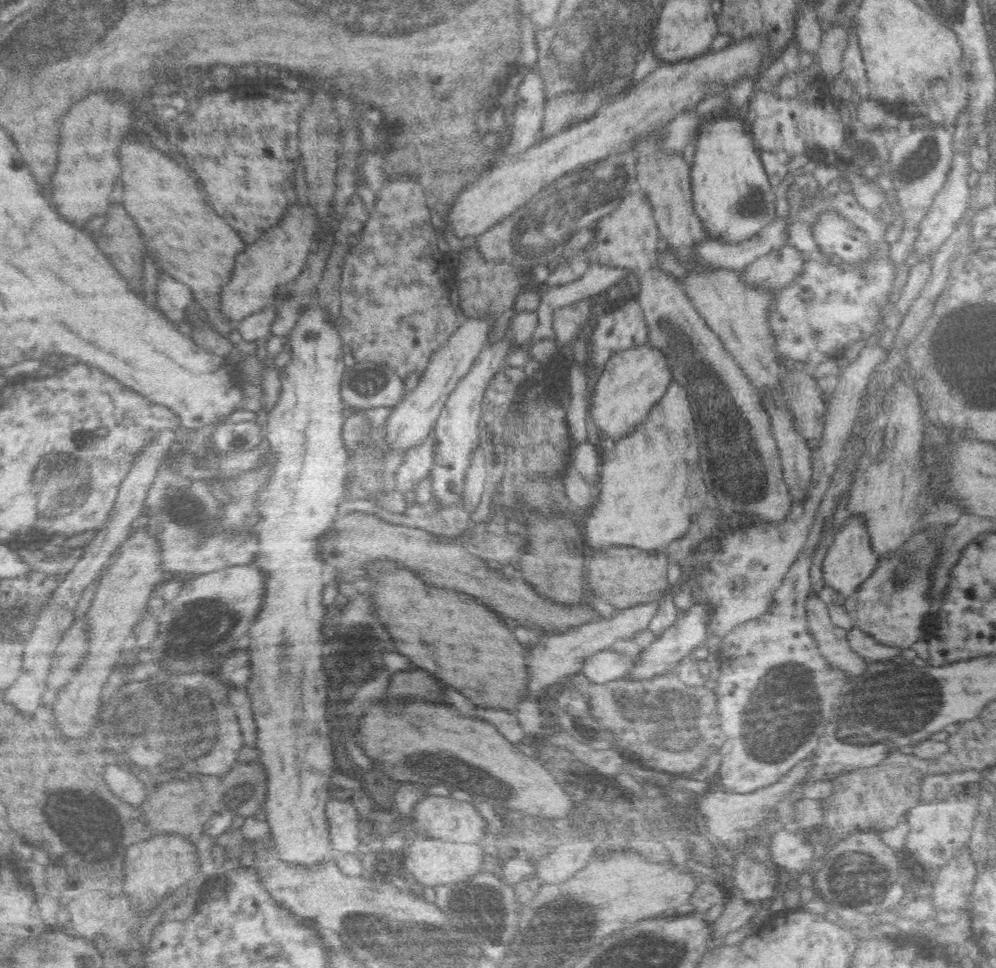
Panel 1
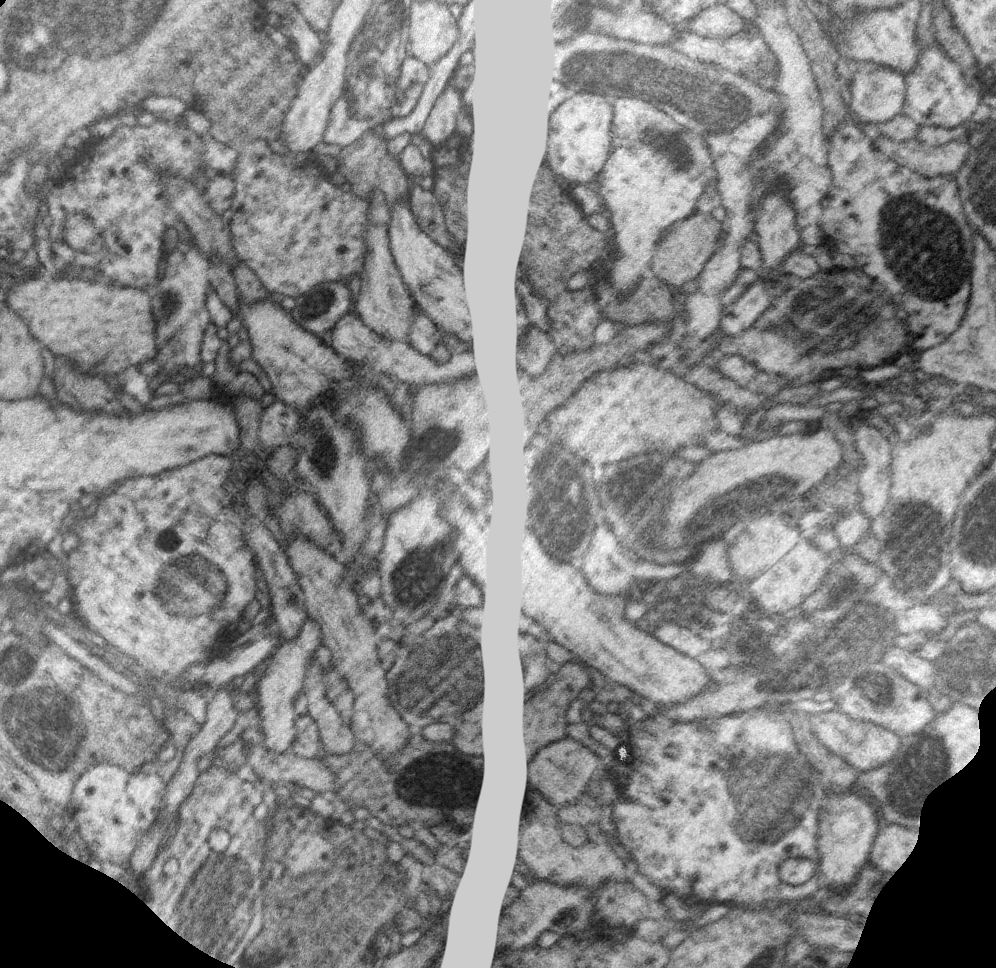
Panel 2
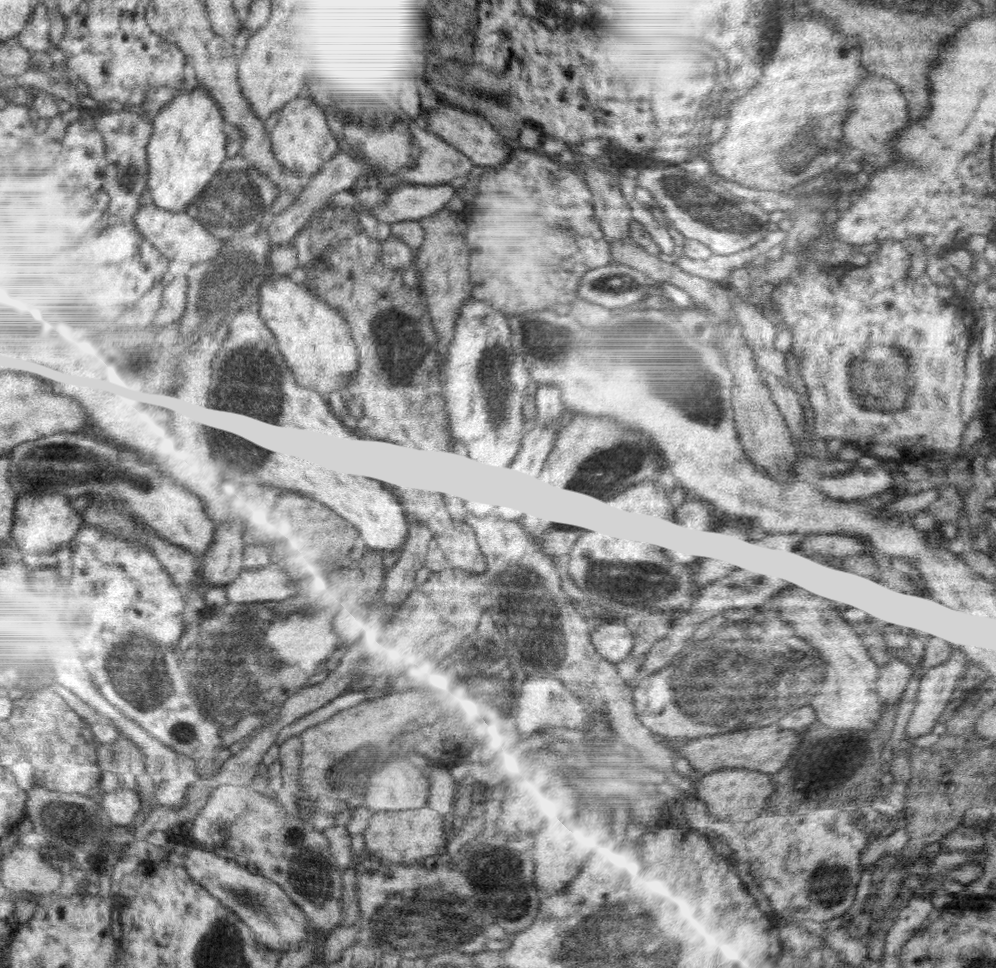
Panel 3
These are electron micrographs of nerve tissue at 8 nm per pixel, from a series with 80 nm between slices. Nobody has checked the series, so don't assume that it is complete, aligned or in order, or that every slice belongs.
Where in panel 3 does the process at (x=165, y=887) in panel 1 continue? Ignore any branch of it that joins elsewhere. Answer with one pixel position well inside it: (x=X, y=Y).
(x=734, y=795)

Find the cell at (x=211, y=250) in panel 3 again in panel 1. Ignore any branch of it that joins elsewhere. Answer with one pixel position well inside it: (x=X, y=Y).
(x=780, y=268)

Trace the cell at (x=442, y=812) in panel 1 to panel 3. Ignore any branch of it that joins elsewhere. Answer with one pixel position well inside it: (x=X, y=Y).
(x=398, y=786)

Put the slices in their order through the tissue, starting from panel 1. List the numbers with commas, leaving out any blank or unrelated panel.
1, 2, 3

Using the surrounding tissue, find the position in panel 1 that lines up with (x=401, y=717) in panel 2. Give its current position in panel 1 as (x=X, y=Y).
(x=95, y=739)

